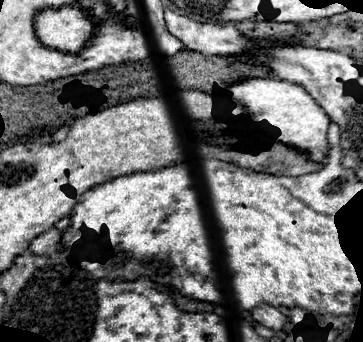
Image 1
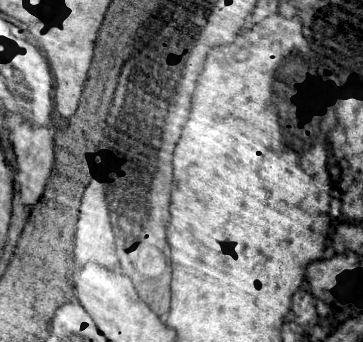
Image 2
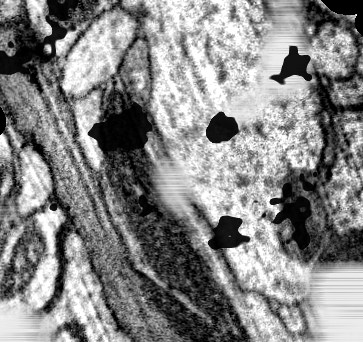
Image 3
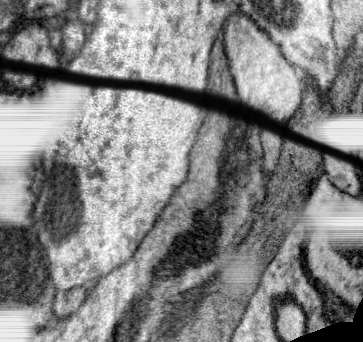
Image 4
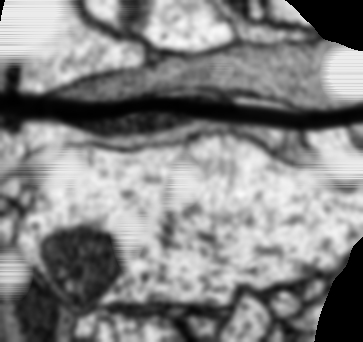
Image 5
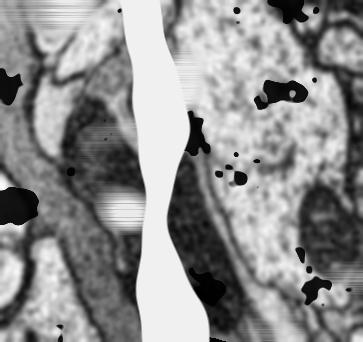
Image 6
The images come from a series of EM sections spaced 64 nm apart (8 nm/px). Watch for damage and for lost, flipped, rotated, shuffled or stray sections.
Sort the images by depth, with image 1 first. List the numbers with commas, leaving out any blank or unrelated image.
1, 4, 3, 2, 6, 5

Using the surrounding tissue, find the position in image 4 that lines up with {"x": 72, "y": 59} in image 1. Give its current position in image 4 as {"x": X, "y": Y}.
{"x": 262, "y": 300}

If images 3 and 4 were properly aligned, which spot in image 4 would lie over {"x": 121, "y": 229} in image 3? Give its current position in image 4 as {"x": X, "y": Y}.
{"x": 252, "y": 222}

